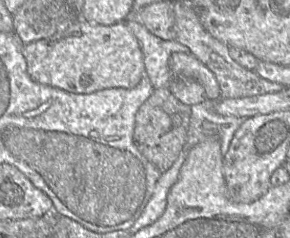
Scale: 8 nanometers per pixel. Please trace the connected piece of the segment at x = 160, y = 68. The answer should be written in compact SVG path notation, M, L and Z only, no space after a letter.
M126 18L123 22L139 43L145 72L153 88L168 88L171 81L171 72L168 66L169 57L176 52L191 54L189 48L176 40L163 40L151 34L133 18Z

